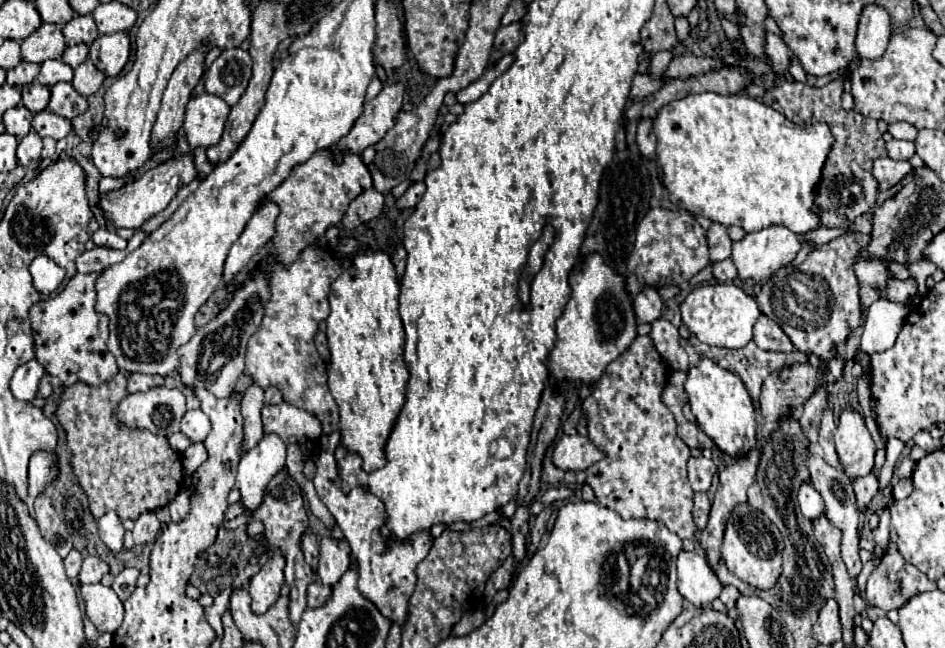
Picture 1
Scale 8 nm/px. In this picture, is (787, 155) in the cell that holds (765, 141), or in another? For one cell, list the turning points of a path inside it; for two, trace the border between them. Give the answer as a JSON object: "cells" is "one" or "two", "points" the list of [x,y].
{"cells":"one","points":[[776,146]]}

